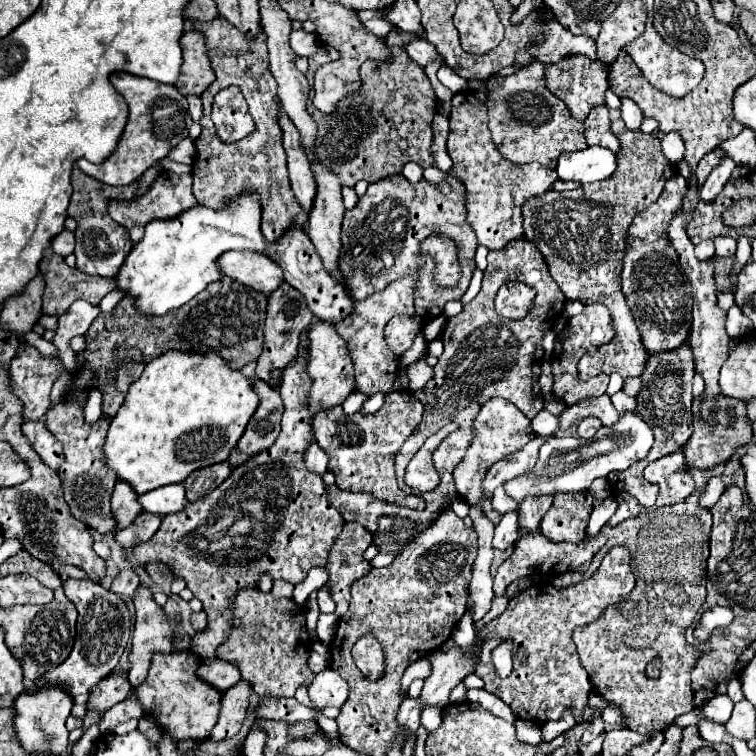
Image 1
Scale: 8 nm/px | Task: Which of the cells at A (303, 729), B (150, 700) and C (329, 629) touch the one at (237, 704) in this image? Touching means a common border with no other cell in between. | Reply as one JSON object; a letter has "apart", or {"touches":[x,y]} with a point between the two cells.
{"A":"apart","B":{"touches":[217,714]},"C":"apart"}

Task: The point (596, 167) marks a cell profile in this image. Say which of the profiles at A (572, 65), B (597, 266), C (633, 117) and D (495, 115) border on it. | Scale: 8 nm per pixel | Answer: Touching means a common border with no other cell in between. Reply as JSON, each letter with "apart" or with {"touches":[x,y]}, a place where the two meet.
{"A":"apart","B":{"touches":[603,179]},"C":"apart","D":{"touches":[568,151]}}

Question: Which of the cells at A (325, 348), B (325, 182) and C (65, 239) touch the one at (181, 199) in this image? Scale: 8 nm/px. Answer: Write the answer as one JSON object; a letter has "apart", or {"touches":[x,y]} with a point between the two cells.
{"A":"apart","B":"apart","C":"apart"}

